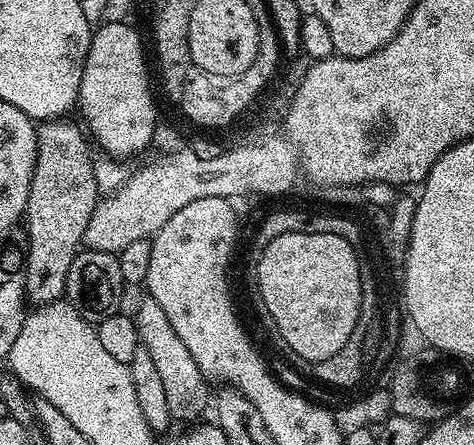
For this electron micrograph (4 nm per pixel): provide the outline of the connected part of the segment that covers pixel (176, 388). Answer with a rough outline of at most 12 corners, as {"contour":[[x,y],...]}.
{"contour":[[143,297],[132,318],[171,420],[201,420],[211,384],[164,309]]}

